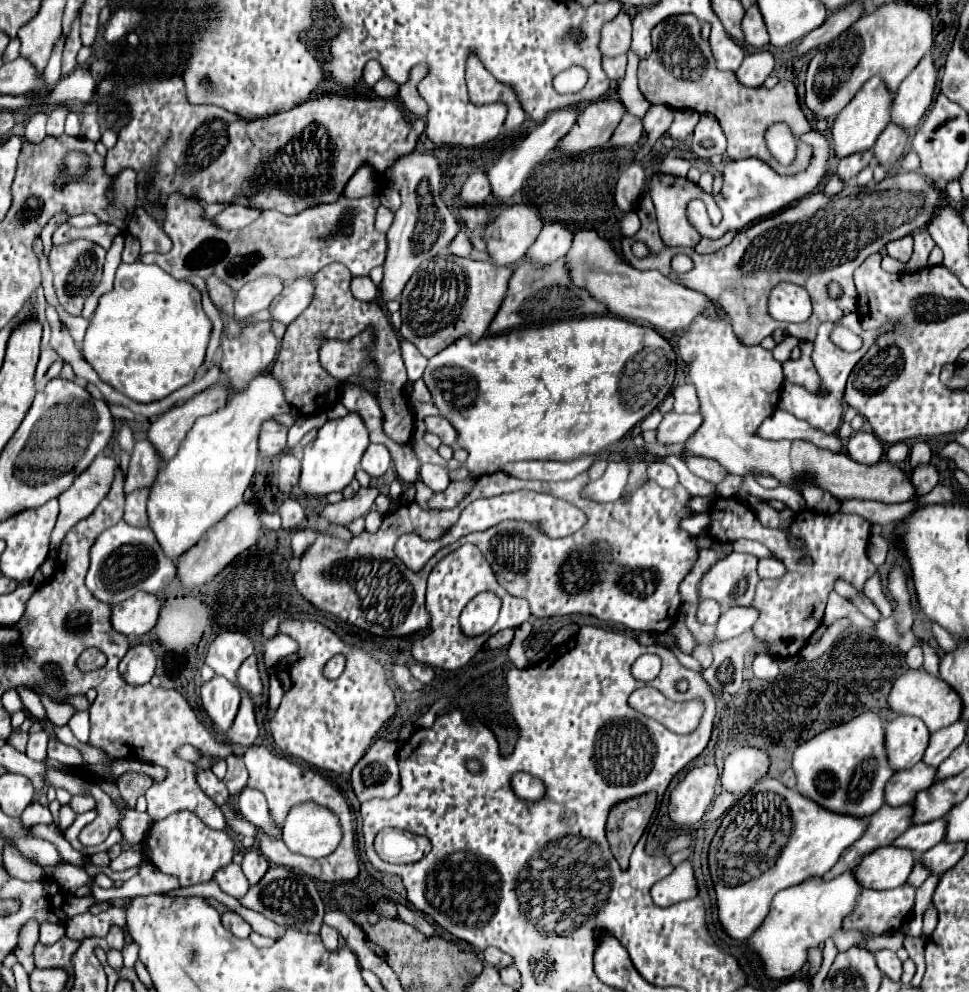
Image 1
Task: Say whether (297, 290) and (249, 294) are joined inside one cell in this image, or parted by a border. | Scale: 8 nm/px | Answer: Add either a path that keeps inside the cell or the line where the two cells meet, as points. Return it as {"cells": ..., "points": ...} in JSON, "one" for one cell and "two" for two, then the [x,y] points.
{"cells":"two","points":[[269,309],[270,305],[272,304],[272,301],[278,295],[280,295],[282,289],[285,287],[285,284]]}

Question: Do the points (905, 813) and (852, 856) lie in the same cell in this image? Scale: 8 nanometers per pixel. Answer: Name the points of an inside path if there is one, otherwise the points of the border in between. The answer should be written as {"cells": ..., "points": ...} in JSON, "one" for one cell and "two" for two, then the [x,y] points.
{"cells":"one","points":[[877,825]]}

